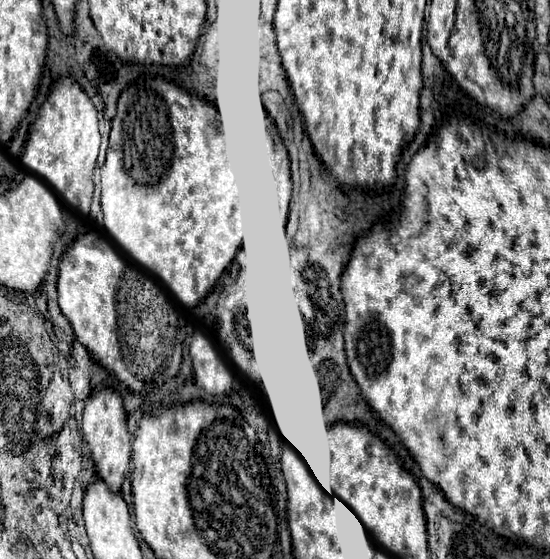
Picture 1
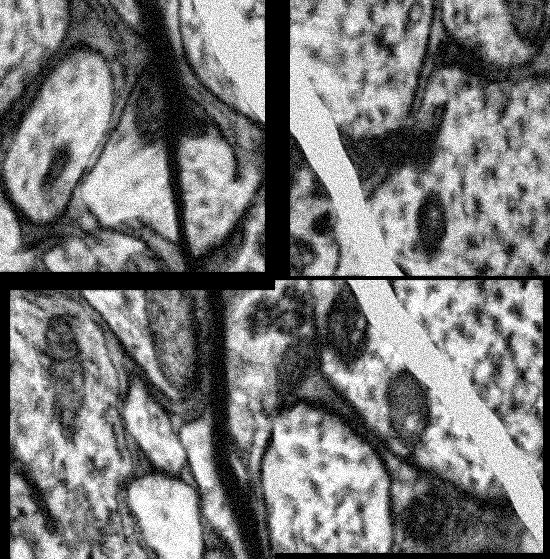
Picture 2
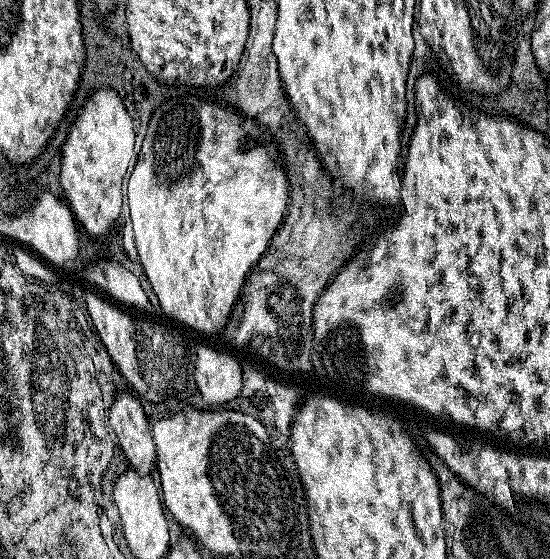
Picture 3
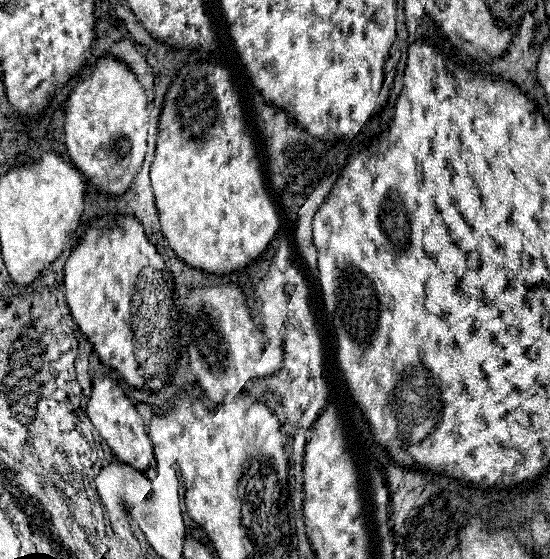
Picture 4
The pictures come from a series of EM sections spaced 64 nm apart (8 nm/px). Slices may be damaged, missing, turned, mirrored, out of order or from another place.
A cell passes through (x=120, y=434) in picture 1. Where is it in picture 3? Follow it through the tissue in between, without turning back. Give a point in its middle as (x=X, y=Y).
(x=130, y=423)

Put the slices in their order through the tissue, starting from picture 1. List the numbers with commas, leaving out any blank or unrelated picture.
1, 3, 2, 4

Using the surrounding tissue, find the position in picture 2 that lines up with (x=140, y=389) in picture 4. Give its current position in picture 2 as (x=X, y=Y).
(x=167, y=388)

